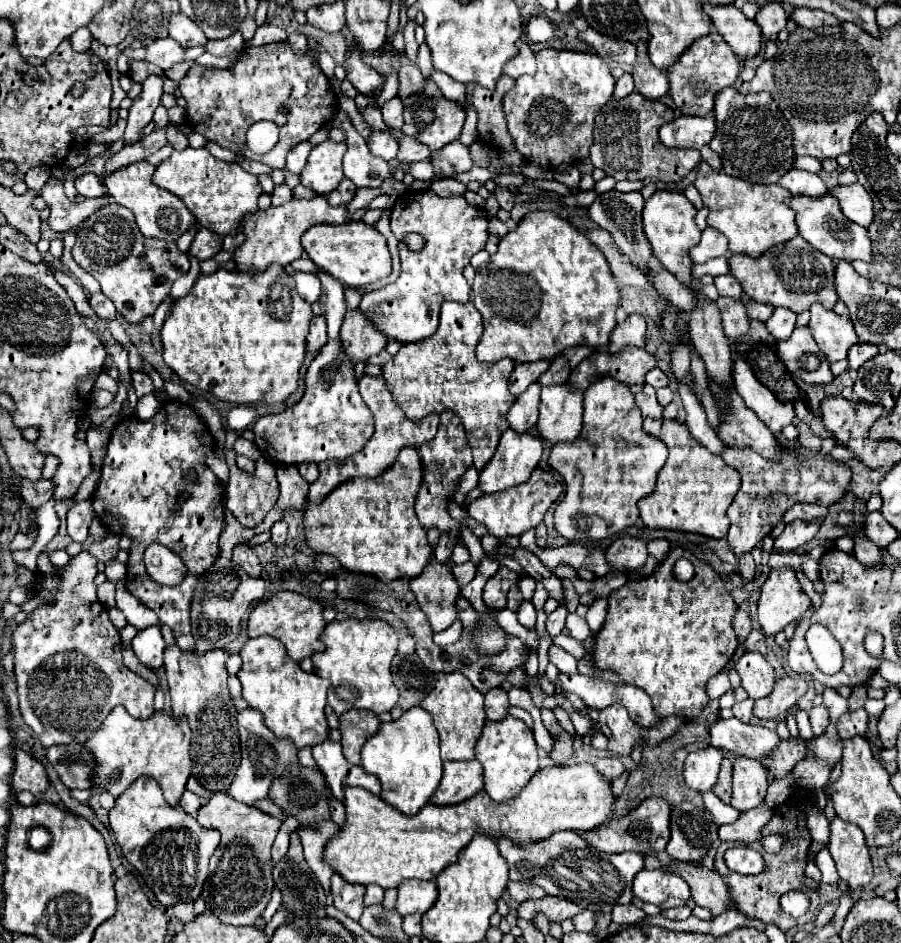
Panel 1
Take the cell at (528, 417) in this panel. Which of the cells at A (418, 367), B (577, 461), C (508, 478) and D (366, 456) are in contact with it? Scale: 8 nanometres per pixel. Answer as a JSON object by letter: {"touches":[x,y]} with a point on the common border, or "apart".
{"A":{"touches":[507,412]},"B":"apart","C":{"touches":[516,430]},"D":"apart"}

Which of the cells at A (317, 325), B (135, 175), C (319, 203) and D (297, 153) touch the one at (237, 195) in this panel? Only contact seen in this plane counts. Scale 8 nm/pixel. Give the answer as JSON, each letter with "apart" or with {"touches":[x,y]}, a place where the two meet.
{"A":"apart","B":{"touches":[172,194]},"C":{"touches":[246,217]},"D":"apart"}

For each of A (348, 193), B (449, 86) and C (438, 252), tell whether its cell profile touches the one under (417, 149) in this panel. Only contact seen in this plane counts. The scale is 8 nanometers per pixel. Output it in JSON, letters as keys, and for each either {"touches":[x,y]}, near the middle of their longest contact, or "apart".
{"A":"apart","B":"apart","C":"apart"}

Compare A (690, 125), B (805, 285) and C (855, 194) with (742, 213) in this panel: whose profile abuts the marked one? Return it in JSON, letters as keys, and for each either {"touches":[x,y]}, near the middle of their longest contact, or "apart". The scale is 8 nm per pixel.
{"A":{"touches":[710,167]},"B":{"touches":[765,252]},"C":"apart"}

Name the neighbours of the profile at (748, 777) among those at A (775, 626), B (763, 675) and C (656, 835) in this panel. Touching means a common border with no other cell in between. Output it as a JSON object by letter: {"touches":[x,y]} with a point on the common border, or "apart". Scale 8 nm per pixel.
{"A":"apart","B":"apart","C":"apart"}

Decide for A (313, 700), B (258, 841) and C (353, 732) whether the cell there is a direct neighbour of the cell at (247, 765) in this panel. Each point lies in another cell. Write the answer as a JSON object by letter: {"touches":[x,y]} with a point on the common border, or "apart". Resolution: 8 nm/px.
{"A":{"touches":[271,730]},"B":{"touches":[236,799]},"C":"apart"}

